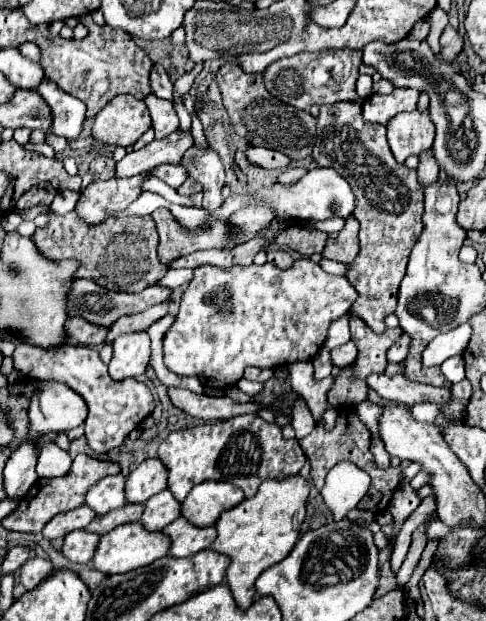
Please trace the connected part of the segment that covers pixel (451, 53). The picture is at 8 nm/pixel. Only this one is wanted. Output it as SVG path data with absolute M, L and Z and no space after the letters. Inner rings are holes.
M447 26L441 34L441 58L445 62L453 62L457 58L457 54L463 48L463 38L457 34L457 30L453 30L451 26Z

